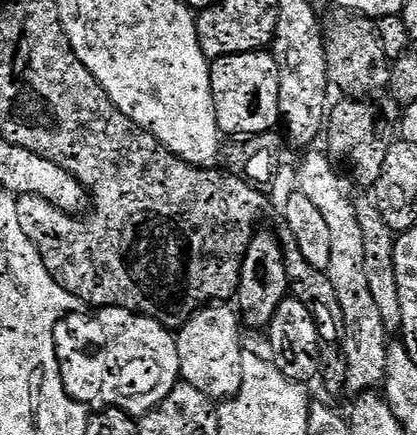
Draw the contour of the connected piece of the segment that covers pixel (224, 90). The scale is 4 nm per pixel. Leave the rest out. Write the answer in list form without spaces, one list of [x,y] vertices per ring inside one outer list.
[[[267,50],[223,56],[211,64],[212,94],[220,133],[228,132],[231,138],[261,136],[280,123],[278,74],[277,62]]]

